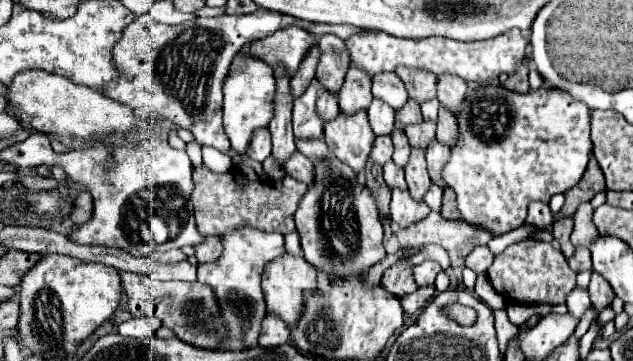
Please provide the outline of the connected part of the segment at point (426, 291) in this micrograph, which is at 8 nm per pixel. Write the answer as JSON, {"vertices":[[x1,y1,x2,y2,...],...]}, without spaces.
{"vertices":[[423,286,423,288,417,288,415,292,403,296,401,306,407,316,415,316,427,304,427,300,431,300,431,296,435,296,435,286]]}

